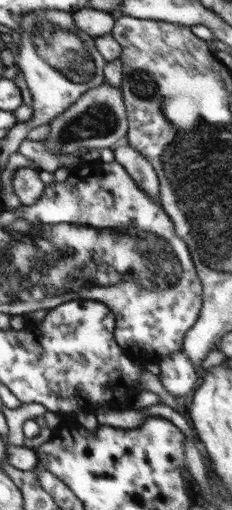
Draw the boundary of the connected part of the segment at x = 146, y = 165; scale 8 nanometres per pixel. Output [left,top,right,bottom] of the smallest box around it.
[114,145,161,204]

